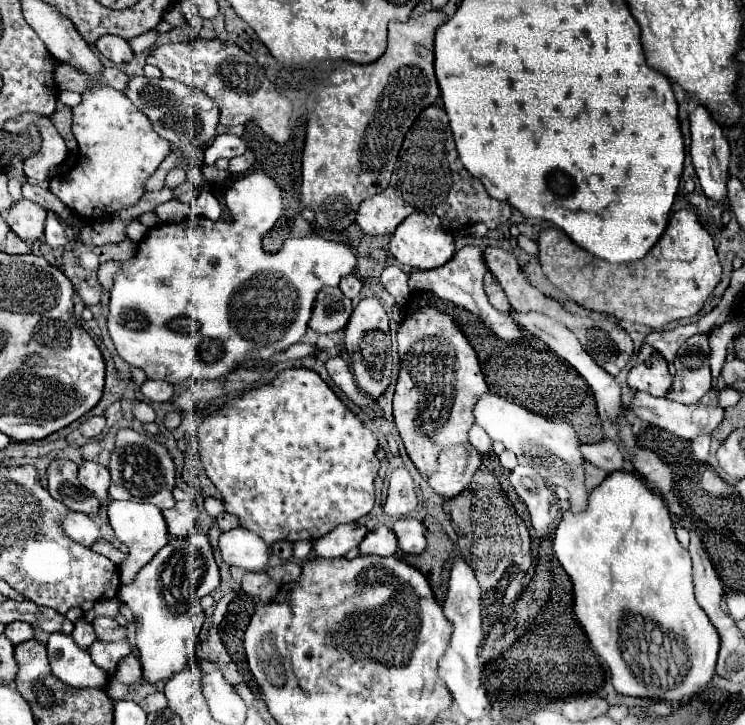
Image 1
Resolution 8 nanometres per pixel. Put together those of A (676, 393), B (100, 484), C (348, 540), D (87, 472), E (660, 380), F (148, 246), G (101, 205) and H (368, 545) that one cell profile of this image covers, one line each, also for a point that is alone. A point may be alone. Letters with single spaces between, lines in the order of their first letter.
A
B D
C
E
F
G
H

